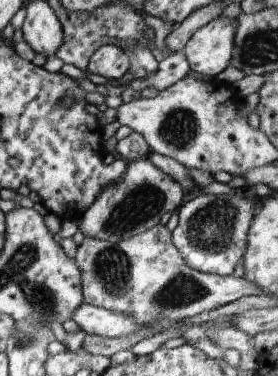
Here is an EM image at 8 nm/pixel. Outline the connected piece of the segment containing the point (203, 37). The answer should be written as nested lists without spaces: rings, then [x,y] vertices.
[[[216,17],[199,28],[182,50],[189,68],[216,79],[230,65],[236,29],[236,20],[230,17]]]

